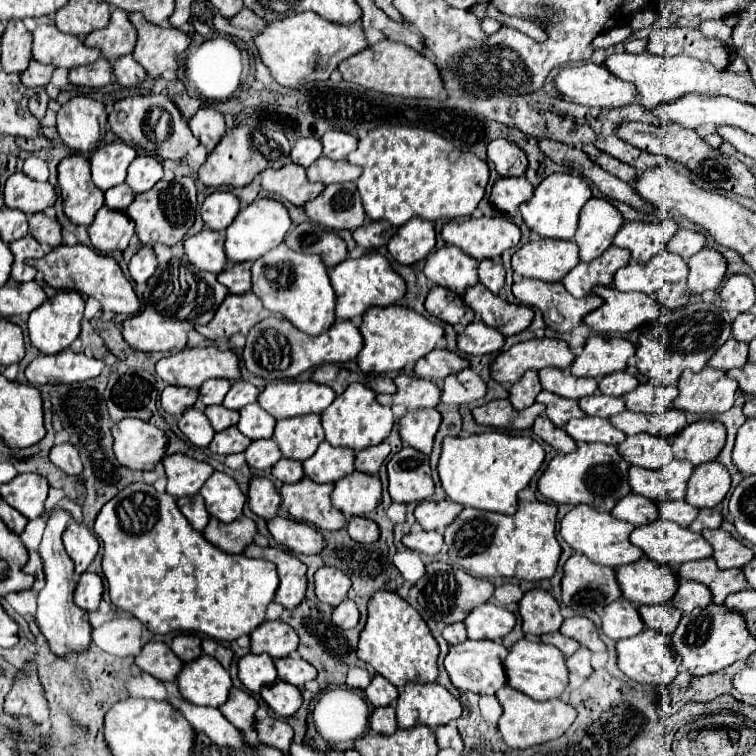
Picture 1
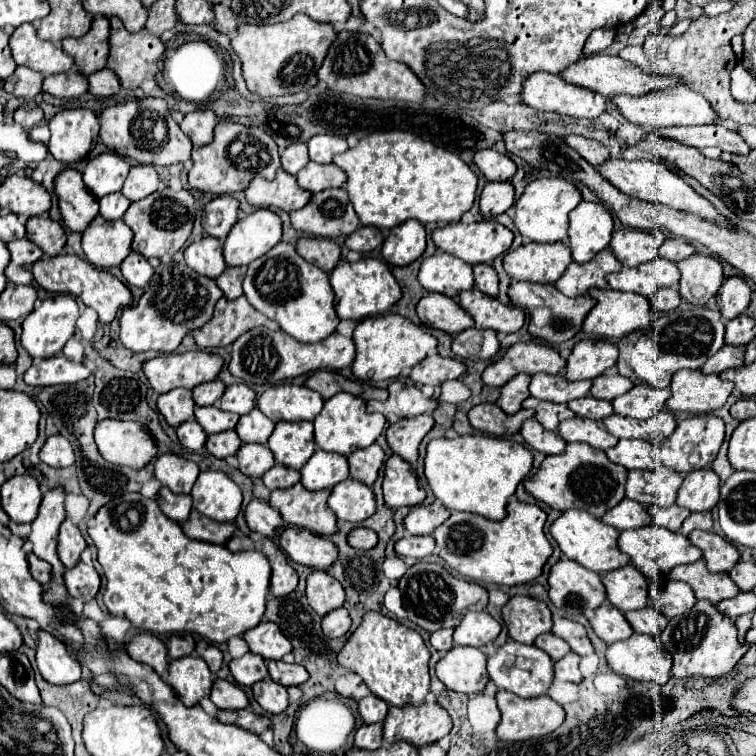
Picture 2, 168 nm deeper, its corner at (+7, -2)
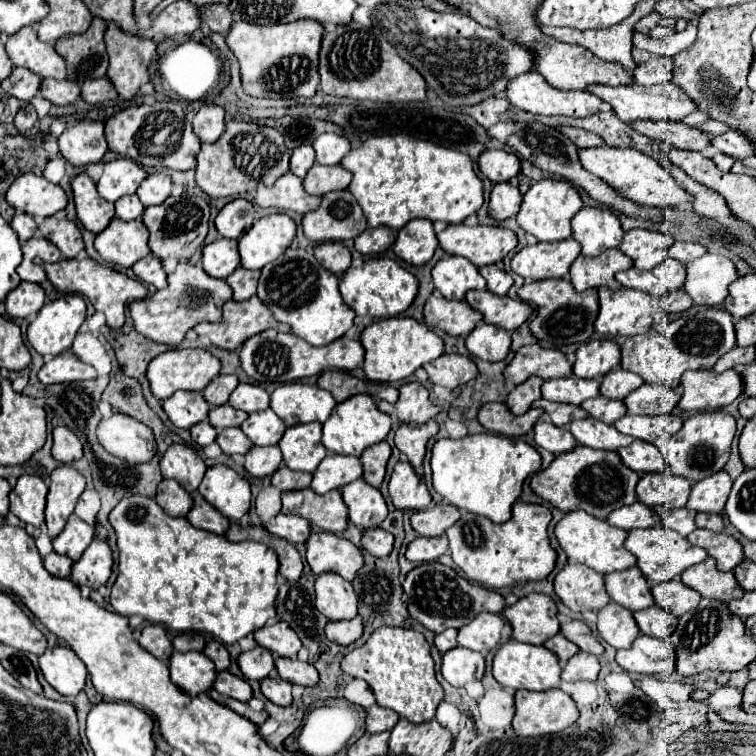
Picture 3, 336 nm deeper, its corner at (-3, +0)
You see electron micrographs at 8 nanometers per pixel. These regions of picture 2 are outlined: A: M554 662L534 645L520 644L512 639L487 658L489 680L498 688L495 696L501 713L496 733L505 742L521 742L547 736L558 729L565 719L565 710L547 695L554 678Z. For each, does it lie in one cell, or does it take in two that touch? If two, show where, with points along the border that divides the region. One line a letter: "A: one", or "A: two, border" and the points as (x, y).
A: two, border (498, 689), (509, 690), (522, 697), (546, 695)

